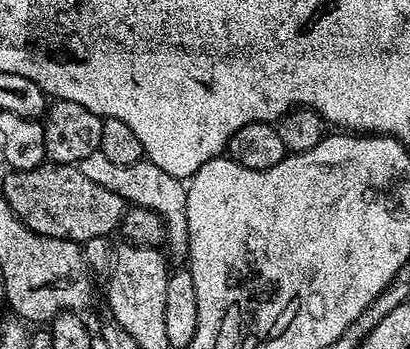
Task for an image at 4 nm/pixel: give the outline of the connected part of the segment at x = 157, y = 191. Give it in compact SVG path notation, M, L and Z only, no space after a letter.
M100 152L87 156L79 163L79 168L87 180L115 192L126 203L143 208L151 208L165 221L167 250L170 255L184 259L189 253L189 229L187 228L187 186L184 181L171 172L163 172L154 162L140 160L127 164L115 164Z

